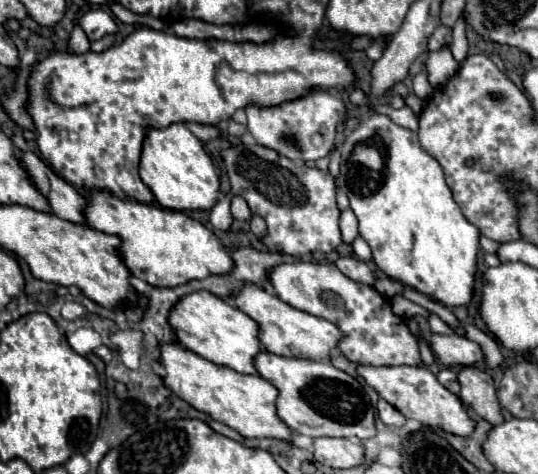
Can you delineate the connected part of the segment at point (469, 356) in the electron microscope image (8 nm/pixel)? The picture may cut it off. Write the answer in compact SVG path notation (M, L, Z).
M431 333L429 345L443 365L475 365L483 361L481 347L457 333L451 335Z

